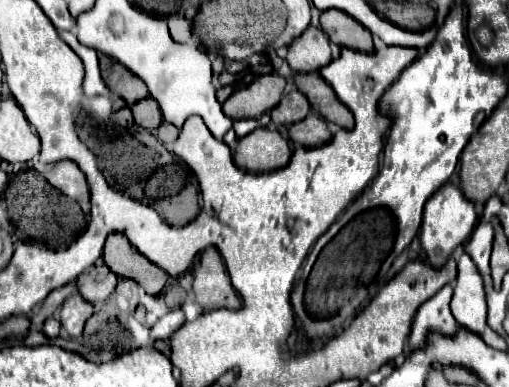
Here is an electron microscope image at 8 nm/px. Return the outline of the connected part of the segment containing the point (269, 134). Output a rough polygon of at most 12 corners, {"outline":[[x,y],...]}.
{"outline":[[259,127],[239,139],[233,161],[245,171],[275,171],[291,143]]}

